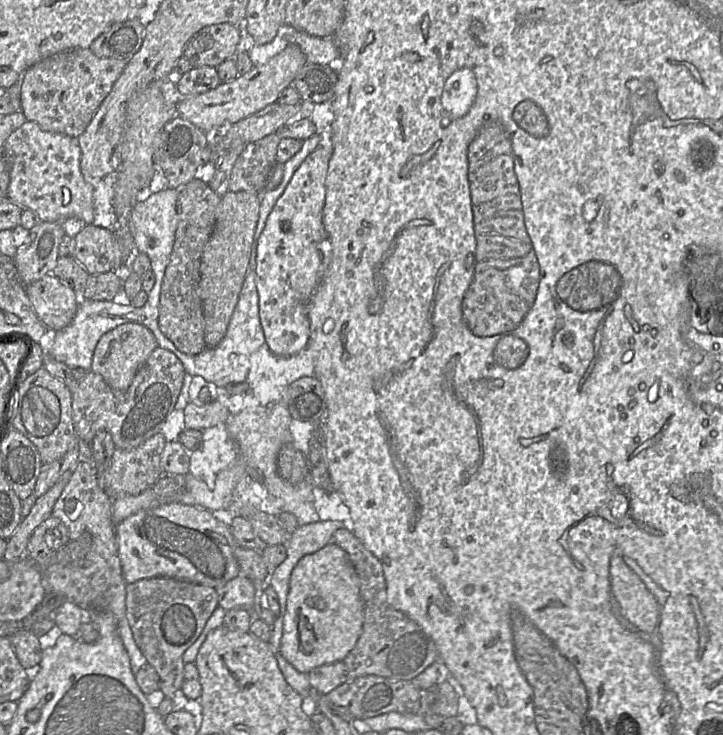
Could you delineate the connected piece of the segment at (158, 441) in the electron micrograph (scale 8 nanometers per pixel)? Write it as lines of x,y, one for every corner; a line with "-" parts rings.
159,433
133,449
116,449
109,468
103,474
98,474
99,485
105,494
114,500
126,495
138,495
154,485
164,474
161,454
165,444
164,436

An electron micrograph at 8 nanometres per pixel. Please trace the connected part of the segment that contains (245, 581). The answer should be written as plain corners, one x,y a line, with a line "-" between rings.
241,574
215,589
218,596
218,606
226,611
245,608
252,612
255,595
255,583

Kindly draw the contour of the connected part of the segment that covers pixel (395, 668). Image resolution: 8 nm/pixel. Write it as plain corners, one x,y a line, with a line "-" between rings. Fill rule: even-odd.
338,529
333,534
331,543
347,553
357,573
364,622
360,637
345,658
316,667
307,674
312,689
321,695
327,695
338,686
365,675
396,681
412,680
438,659
433,641
413,620
388,603
381,563
351,529

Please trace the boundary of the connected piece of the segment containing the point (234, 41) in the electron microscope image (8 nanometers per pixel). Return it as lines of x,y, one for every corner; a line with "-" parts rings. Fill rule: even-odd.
220,23
202,28
188,42
185,56
193,67
217,68
222,62
234,58
239,50
239,26

